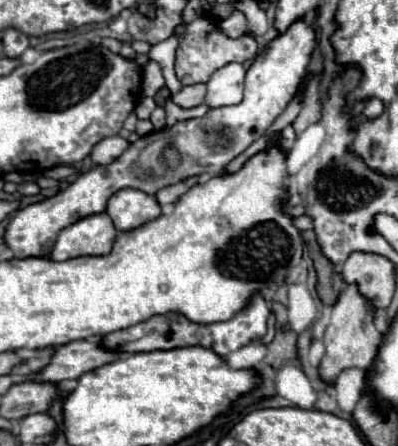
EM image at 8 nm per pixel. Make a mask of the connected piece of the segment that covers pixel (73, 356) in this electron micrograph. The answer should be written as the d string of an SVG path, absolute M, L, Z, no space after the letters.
M71 341L55 347L49 365L35 375L35 381L59 383L63 379L79 379L83 373L93 371L115 357L117 353L105 351L99 341Z

